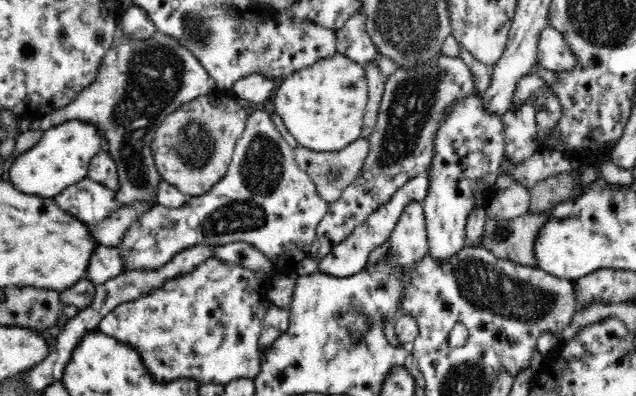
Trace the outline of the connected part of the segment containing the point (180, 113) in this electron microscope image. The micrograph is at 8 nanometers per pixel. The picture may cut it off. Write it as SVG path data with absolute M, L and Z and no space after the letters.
M216 89L211 94L182 104L163 119L151 142L157 173L183 195L197 197L206 194L227 174L246 120L247 112L231 90Z

